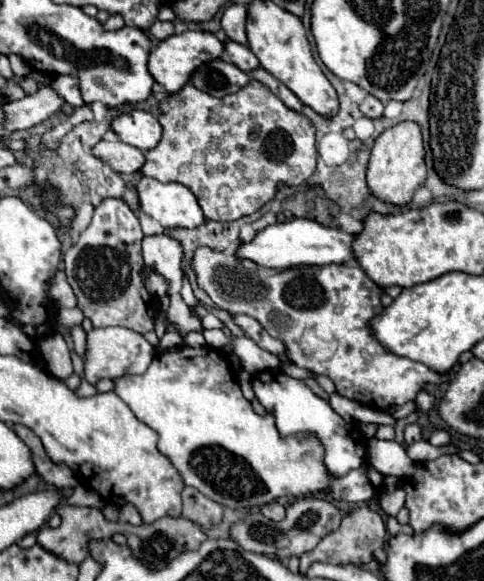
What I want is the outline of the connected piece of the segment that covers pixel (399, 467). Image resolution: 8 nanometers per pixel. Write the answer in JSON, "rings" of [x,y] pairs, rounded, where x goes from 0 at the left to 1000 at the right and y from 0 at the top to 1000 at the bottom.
{"rings":[[[775,752],[762,756],[758,793],[795,821],[812,818],[824,824],[845,824],[857,811],[857,797],[841,787],[837,769],[820,759],[787,759]]]}

